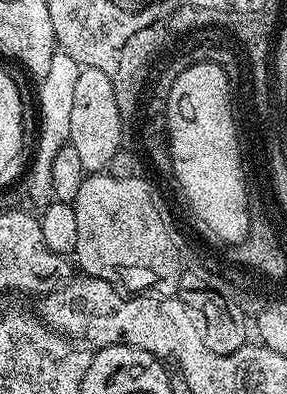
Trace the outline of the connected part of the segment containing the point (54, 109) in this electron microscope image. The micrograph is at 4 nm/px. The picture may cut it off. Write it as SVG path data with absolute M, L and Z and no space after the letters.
M57 50L50 58L50 70L39 81L40 84L40 141L36 144L36 157L32 160L32 169L28 172L28 196L37 204L37 209L44 209L47 204L51 204L54 197L52 194L52 183L50 182L50 166L54 166L54 157L58 150L62 150L68 145L70 138L70 113L74 107L74 89L78 82L78 74L81 66L70 58L62 50Z

